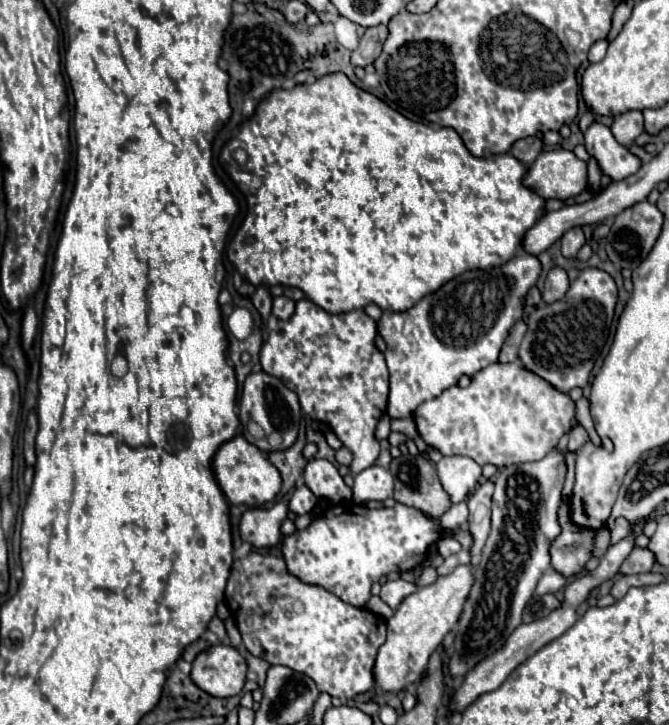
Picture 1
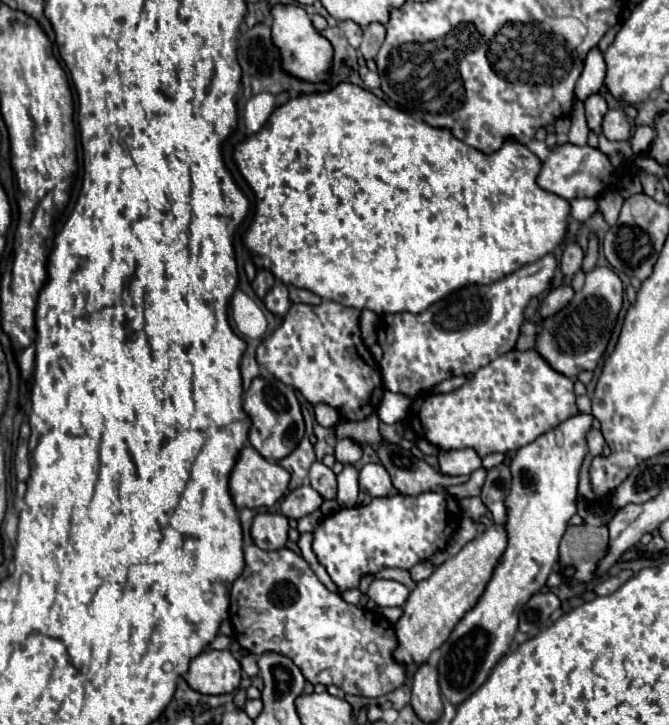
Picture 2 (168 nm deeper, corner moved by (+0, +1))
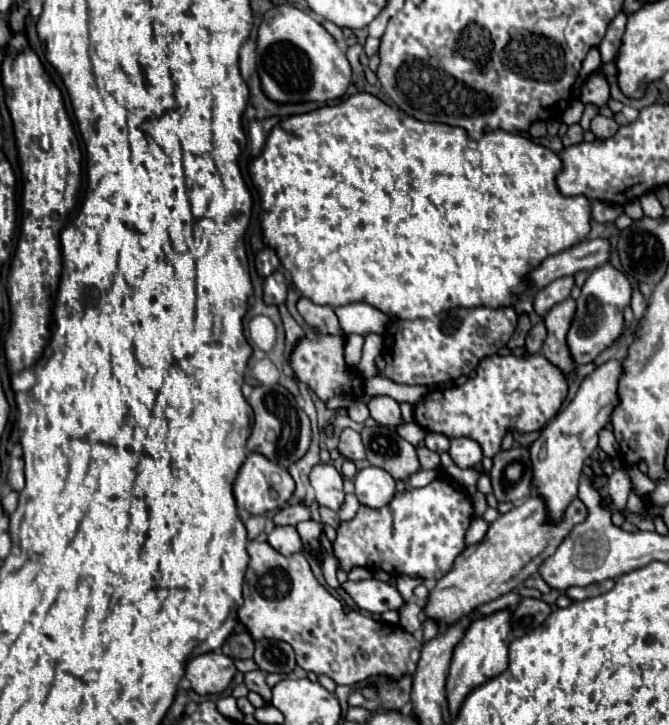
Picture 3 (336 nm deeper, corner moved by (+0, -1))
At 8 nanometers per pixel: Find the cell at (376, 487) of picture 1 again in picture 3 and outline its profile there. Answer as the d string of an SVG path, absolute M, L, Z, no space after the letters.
M368 466L356 474L354 484L356 484L356 496L360 504L380 508L392 500L396 480L386 470Z

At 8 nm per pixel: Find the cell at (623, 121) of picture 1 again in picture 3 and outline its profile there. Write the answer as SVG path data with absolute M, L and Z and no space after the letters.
M596 114L592 118L592 126L590 126L590 130L594 132L596 138L612 138L618 132L618 128L620 126L618 126L618 122L614 118L606 118L602 114Z

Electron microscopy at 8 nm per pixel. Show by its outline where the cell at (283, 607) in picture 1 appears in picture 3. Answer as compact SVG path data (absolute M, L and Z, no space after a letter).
M252 540L248 542L250 564L244 580L244 604L238 610L238 620L246 626L248 634L254 640L282 640L288 642L296 652L296 662L306 672L324 674L332 678L340 686L356 686L368 682L370 678L388 678L400 680L402 676L414 674L416 664L420 660L422 644L416 638L402 630L400 626L392 626L386 622L378 622L362 612L344 612L344 606L338 598L334 598L312 574L310 564L302 552L282 556L268 546L268 542Z

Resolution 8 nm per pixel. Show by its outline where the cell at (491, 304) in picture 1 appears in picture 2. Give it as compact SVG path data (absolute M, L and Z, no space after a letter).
M546 254L538 262L526 264L494 284L466 286L420 314L384 314L376 330L378 344L384 350L380 362L384 386L392 392L416 398L420 392L430 390L446 378L472 376L496 356L514 350L524 320L524 308L550 286L556 268L558 262L554 254Z

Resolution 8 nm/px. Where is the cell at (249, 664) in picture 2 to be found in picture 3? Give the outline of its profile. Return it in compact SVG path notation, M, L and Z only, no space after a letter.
M252 670L244 674L244 684L248 686L248 690L258 692L266 702L270 702L270 688L266 686L266 674L260 670Z

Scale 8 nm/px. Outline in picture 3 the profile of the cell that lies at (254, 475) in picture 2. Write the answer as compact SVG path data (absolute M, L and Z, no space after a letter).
M250 452L234 480L234 498L238 508L250 512L250 514L264 514L270 510L278 510L282 508L290 496L294 492L294 482L292 476L288 474L286 468L276 466L274 462L270 462L268 458L264 458L258 452Z

